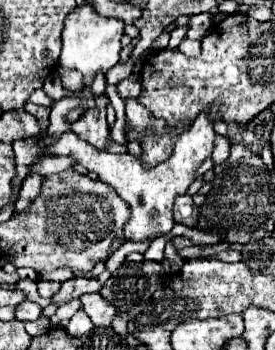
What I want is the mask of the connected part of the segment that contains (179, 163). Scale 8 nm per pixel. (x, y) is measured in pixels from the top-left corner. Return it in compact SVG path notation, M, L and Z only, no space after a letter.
M200 114L194 120L194 124L186 132L182 132L178 144L174 144L172 156L152 170L142 168L142 164L132 154L112 154L106 150L98 150L92 144L78 138L74 132L64 132L54 144L50 144L50 152L54 152L56 156L74 156L76 164L84 166L90 172L96 172L102 182L110 184L118 192L118 196L130 204L132 210L132 216L124 226L126 240L148 240L164 236L172 230L174 198L186 194L190 184L196 180L196 170L212 154L214 138L216 132L210 120L206 118L206 114Z

